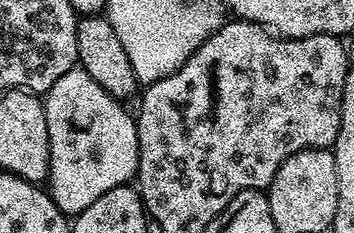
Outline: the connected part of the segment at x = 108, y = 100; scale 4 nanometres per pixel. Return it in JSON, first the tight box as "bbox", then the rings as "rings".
{"bbox":[43,67,139,215],"rings":[[[79,67],[61,75],[61,79],[57,79],[57,83],[53,83],[53,87],[47,90],[43,110],[51,148],[49,192],[56,207],[64,215],[78,215],[89,207],[89,203],[97,203],[105,191],[113,191],[113,187],[128,184],[138,174],[139,127],[136,118],[132,114],[130,117],[123,105],[126,104],[120,98],[105,91],[105,87],[98,85]]]}

